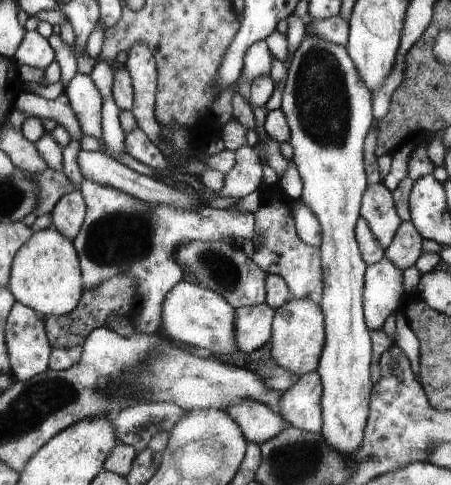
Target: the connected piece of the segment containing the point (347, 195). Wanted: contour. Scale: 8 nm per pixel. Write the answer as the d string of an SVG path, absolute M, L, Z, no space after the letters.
M305 36L303 42L297 46L281 100L281 110L287 116L287 124L291 130L289 144L293 148L293 162L297 164L299 176L303 180L303 192L301 198L307 202L307 206L317 214L323 230L323 244L321 248L321 262L325 270L325 290L323 300L319 302L323 310L323 318L327 318L327 342L321 348L319 354L319 368L317 374L321 376L323 394L321 394L321 412L323 412L323 426L321 436L327 444L331 444L335 450L351 456L363 438L363 428L369 416L369 396L371 396L371 336L369 328L365 324L363 314L363 276L367 270L367 264L361 258L359 244L355 240L355 226L361 198L367 188L367 174L363 164L363 142L369 134L369 126L373 120L373 104L371 104L371 90L365 86L363 78L359 76L359 70L355 68L353 58L349 56L349 50L345 46L335 46L329 42L323 42L313 36Z

